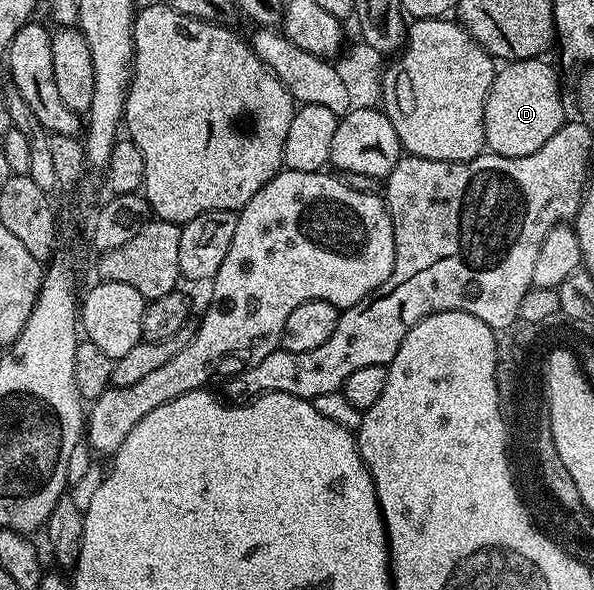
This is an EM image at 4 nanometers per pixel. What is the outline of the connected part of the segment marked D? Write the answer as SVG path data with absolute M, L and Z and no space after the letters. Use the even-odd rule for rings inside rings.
M547 60L510 61L497 68L496 78L488 92L484 104L484 144L497 157L525 157L534 155L538 147L550 139L566 120L564 114L564 97L560 94L560 77L547 65Z

